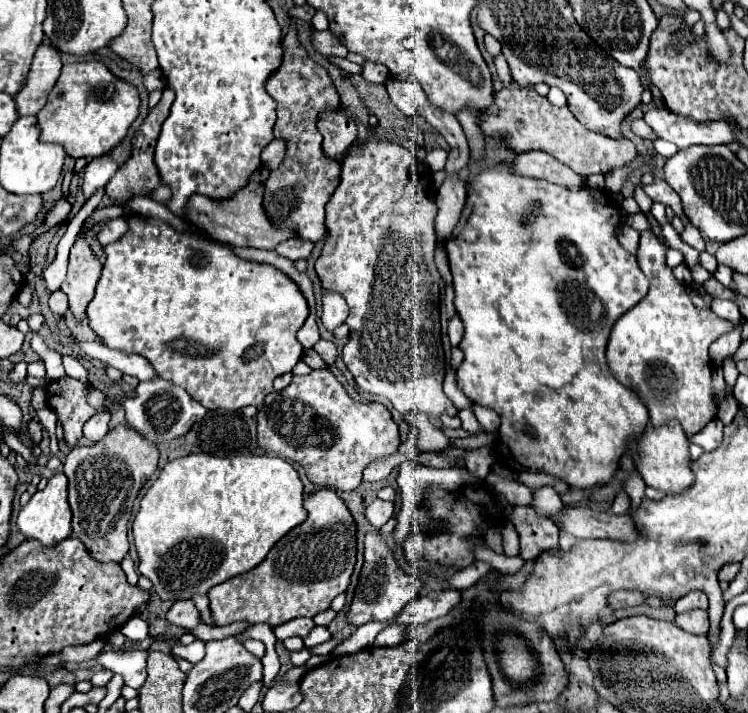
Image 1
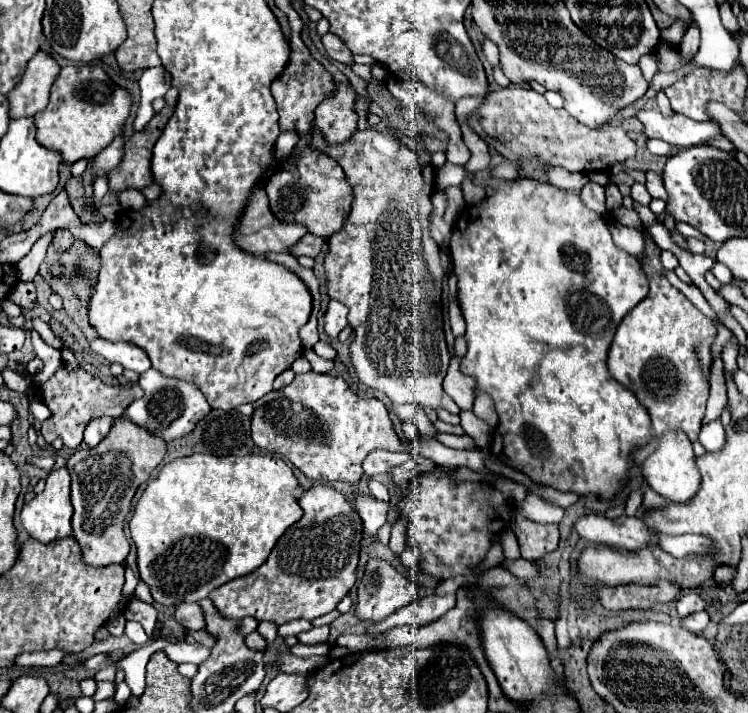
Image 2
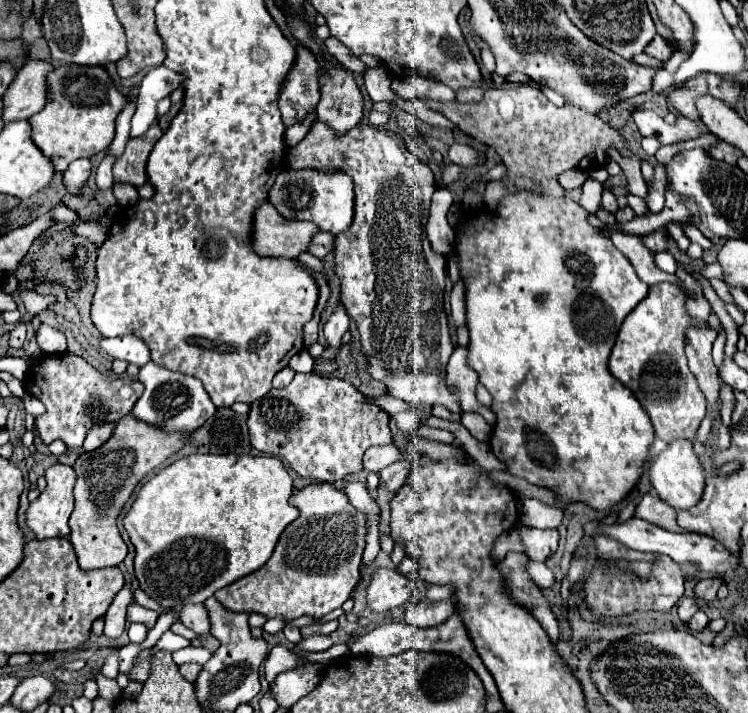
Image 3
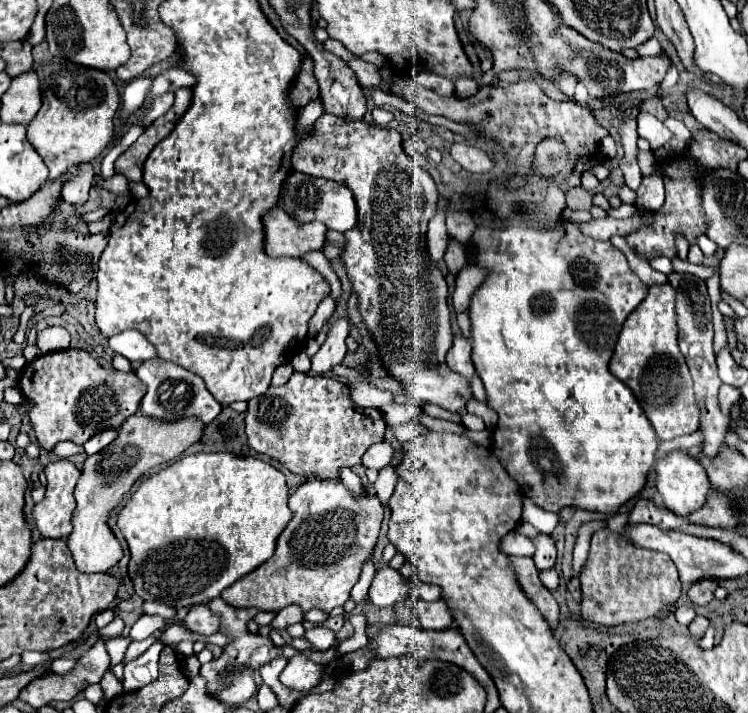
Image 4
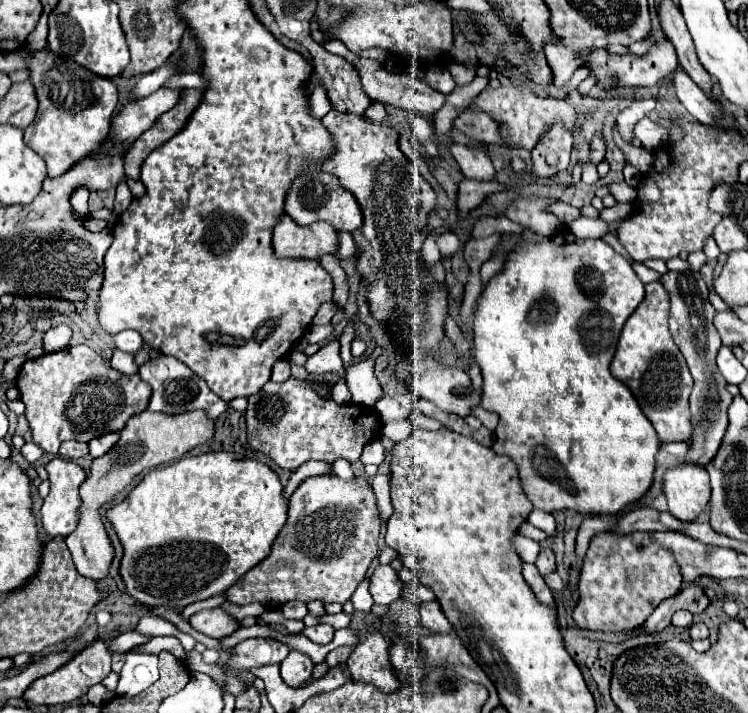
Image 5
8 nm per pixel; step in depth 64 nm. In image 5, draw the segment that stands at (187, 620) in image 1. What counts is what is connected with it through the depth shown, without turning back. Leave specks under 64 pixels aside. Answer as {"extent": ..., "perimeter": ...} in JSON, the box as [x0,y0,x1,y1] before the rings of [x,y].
{"extent":[190,608,238,638],"perimeter":[[[214,608],[214,610],[200,610],[196,614],[190,616],[190,626],[206,636],[212,638],[224,638],[230,636],[238,626],[236,622],[222,610],[222,608]]]}

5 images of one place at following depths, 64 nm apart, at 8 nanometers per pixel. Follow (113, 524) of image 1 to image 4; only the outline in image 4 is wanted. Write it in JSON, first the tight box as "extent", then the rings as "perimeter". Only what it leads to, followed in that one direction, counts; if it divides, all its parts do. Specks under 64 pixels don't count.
{"extent":[68,416,204,572],"perimeter":[[[130,416],[118,428],[118,438],[108,444],[104,450],[86,456],[82,464],[82,476],[76,484],[76,510],[72,514],[72,534],[68,536],[68,548],[74,556],[76,568],[80,572],[108,572],[120,562],[124,550],[108,526],[110,512],[122,502],[134,482],[144,476],[150,468],[170,462],[180,456],[190,444],[200,440],[204,424],[198,420],[178,420],[178,422],[160,422],[148,416]]]}

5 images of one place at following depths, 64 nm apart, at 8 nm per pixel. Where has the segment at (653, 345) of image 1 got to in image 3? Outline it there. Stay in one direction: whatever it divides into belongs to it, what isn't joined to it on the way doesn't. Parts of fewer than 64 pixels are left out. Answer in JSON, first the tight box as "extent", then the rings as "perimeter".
{"extent":[610,284,706,442],"perimeter":[[[654,284],[650,286],[648,296],[624,318],[622,328],[618,332],[616,344],[612,348],[610,354],[610,372],[612,376],[616,376],[626,388],[630,388],[634,392],[634,396],[638,398],[638,402],[644,406],[644,410],[648,412],[656,436],[672,442],[676,438],[688,438],[688,440],[696,440],[696,432],[698,426],[706,414],[706,400],[704,400],[704,392],[700,392],[698,380],[696,376],[690,372],[688,368],[688,358],[684,354],[684,344],[686,344],[686,330],[698,326],[704,328],[706,322],[696,320],[688,314],[686,310],[686,294],[672,284]]]}

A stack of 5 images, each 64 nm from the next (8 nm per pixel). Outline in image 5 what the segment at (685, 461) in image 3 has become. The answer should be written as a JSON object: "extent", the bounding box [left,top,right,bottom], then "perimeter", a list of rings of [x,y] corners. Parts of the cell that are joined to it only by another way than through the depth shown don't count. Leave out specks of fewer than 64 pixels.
{"extent":[662,462,710,522],"perimeter":[[[676,462],[662,476],[668,512],[682,522],[690,522],[708,510],[710,480],[704,466]]]}

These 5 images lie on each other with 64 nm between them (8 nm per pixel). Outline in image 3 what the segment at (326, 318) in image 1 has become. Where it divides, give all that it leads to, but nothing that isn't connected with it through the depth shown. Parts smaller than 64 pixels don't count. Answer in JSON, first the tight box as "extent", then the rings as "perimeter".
{"extent":[322,304,350,358],"perimeter":[[[338,304],[336,308],[334,308],[334,312],[332,312],[332,316],[326,320],[326,324],[324,324],[324,336],[326,336],[326,342],[328,342],[328,348],[326,348],[326,352],[322,354],[322,358],[334,358],[336,354],[338,354],[338,348],[340,348],[340,340],[342,340],[342,336],[344,336],[344,332],[348,330],[348,324],[350,324],[350,320],[348,320],[348,314],[346,314],[346,310],[344,310],[344,306],[342,304]]]}

